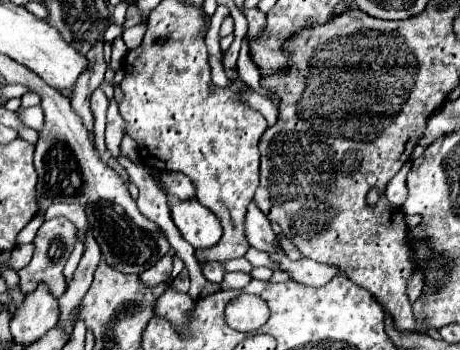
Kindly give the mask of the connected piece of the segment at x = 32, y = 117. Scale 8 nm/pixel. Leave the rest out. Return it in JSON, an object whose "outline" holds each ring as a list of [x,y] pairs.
{"outline":[[[40,105],[38,107],[18,109],[17,114],[27,127],[39,131],[44,125],[44,114]]]}

